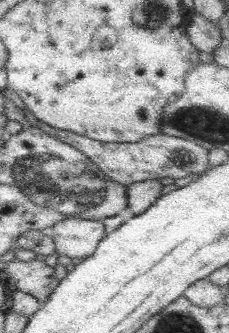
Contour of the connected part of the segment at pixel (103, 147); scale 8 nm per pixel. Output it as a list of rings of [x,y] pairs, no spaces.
[[[40,121],[36,128],[50,136],[57,137],[59,140],[66,142],[65,144],[73,146],[73,148],[77,148],[79,152],[83,152],[101,172],[115,182],[121,183],[124,187],[142,180],[199,176],[205,174],[209,166],[209,151],[207,149],[194,144],[190,140],[175,136],[165,136],[165,134],[160,133],[147,136],[139,142],[101,142],[75,132],[48,126]]]

